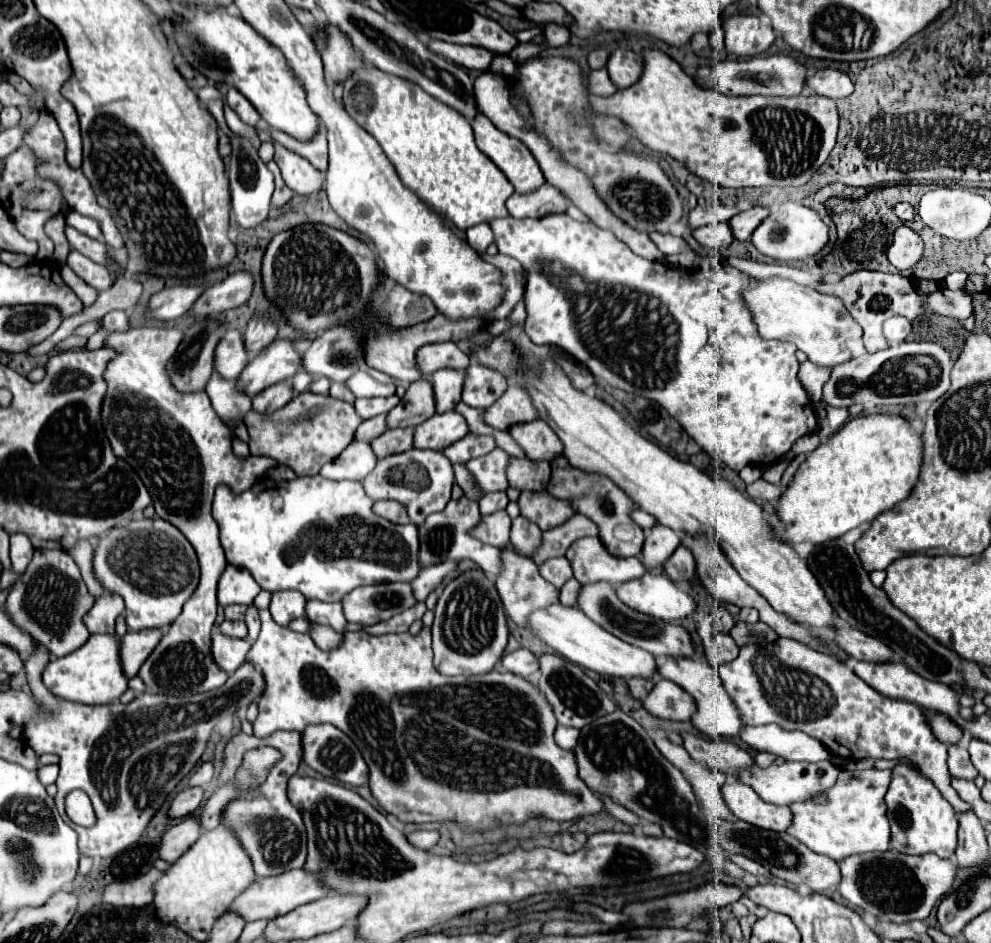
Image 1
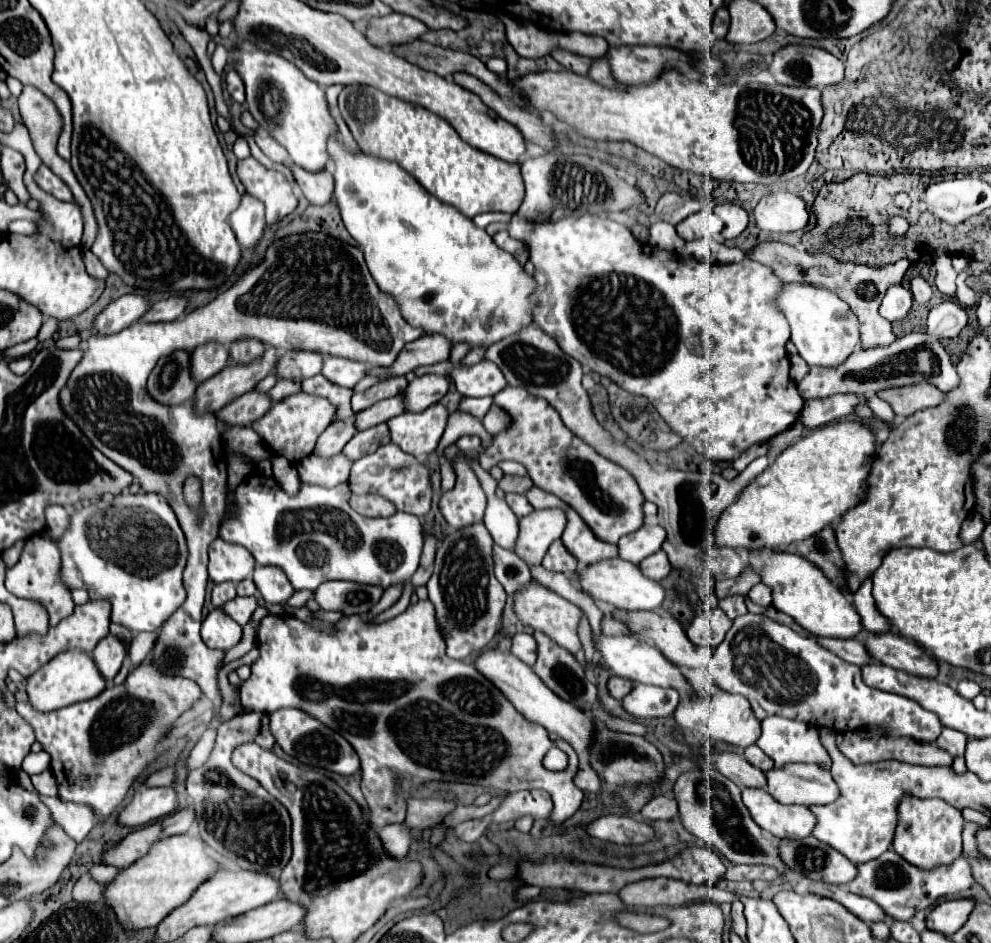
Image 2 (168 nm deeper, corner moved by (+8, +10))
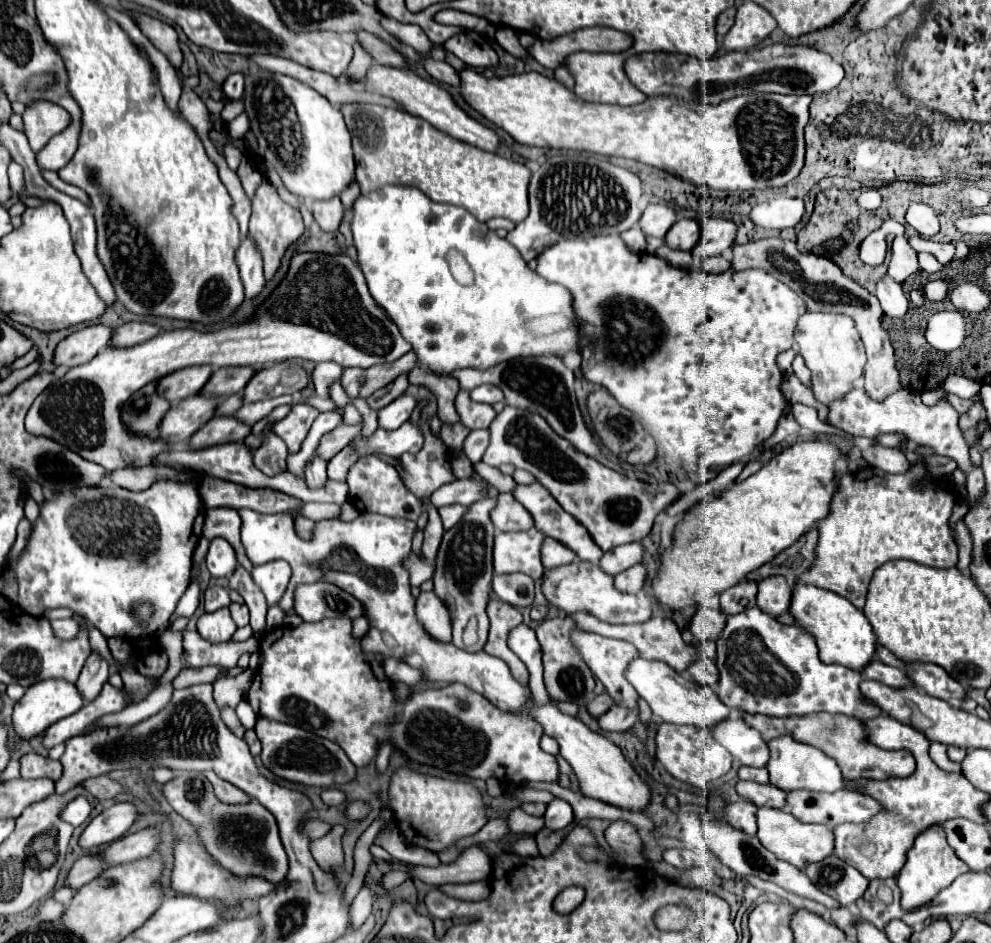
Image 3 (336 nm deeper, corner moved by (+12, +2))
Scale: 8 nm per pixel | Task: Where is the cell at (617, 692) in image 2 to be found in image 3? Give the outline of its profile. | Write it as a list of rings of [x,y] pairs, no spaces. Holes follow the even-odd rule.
[[[603,692],[603,694],[595,696],[593,702],[587,704],[587,710],[589,710],[593,716],[601,716],[601,714],[607,712],[611,706],[613,706],[613,698],[611,698],[607,692]]]

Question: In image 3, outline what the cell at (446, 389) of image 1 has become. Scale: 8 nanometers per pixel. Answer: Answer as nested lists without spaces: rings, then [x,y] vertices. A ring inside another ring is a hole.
[[[411,394],[399,396],[397,400],[393,400],[393,404],[387,404],[385,408],[379,410],[379,426],[383,426],[385,430],[399,428],[403,422],[409,420],[415,406],[417,406],[415,396]]]

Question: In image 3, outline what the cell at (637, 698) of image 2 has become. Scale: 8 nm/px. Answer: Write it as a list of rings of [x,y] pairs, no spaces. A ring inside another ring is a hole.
[[[613,706],[607,710],[603,716],[599,716],[599,726],[603,730],[615,730],[615,732],[625,732],[633,728],[639,722],[639,708],[623,708],[623,706]]]

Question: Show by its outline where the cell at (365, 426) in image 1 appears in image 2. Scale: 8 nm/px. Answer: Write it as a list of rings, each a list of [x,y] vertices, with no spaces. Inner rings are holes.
[[[355,418],[351,420],[345,420],[345,422],[333,422],[317,440],[317,446],[313,450],[315,456],[321,456],[321,458],[329,458],[333,454],[337,454],[347,442],[349,438],[357,432],[355,426],[353,426]]]

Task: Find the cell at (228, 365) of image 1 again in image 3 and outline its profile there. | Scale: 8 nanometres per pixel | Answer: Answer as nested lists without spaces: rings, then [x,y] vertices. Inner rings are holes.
[[[211,366],[181,368],[161,380],[161,392],[165,392],[165,398],[171,404],[177,404],[183,398],[189,398],[189,396],[201,392],[203,386],[207,384],[207,380],[211,378],[211,374],[213,374]]]

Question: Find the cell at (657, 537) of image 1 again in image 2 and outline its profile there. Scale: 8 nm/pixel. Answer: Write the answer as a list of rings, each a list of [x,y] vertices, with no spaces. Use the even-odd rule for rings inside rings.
[[[643,524],[643,528],[639,528],[637,532],[631,532],[629,536],[623,536],[617,542],[619,558],[629,560],[633,564],[639,564],[649,554],[661,550],[663,542],[665,542],[665,530],[661,526]]]

